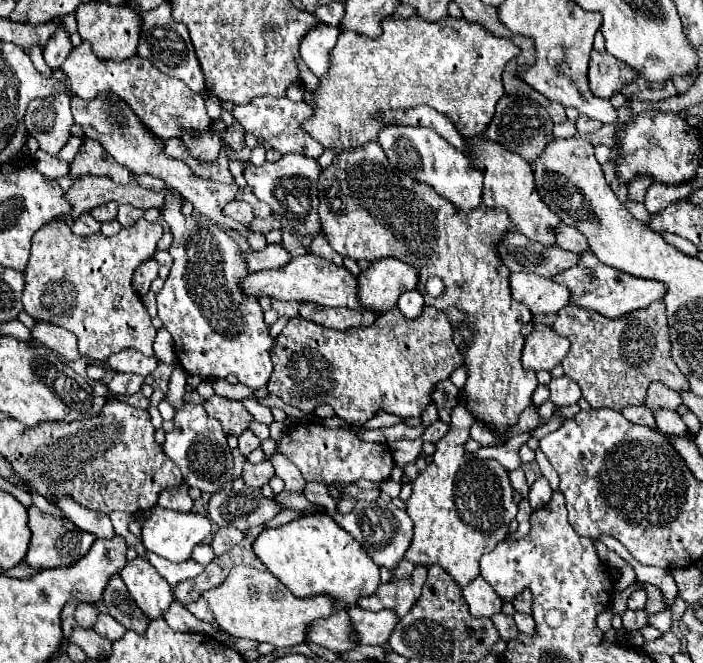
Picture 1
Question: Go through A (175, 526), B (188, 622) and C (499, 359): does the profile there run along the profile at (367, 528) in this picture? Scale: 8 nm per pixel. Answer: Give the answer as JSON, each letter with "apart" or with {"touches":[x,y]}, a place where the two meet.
{"A":"apart","B":"apart","C":"apart"}

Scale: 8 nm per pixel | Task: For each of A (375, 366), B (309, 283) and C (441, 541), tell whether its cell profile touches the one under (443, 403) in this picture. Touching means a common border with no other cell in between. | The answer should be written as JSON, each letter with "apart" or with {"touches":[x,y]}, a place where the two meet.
{"A":{"touches":[436,386]},"B":"apart","C":{"touches":[454,407]}}

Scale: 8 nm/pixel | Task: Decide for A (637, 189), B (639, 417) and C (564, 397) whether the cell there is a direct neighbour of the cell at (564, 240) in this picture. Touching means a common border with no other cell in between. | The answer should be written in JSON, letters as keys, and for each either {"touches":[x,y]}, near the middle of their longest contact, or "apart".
{"A":"apart","B":"apart","C":"apart"}

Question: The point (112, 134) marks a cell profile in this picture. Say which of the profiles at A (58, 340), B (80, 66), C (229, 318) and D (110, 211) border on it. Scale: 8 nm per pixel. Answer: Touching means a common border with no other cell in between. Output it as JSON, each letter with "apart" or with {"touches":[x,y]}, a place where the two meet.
{"A":"apart","B":{"touches":[128,107]},"C":{"touches":[163,182]},"D":"apart"}

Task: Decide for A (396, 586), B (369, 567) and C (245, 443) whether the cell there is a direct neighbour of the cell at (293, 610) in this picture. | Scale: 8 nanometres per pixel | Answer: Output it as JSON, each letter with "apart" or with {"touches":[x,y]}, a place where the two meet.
{"A":"apart","B":{"touches":[297,595]},"C":"apart"}

